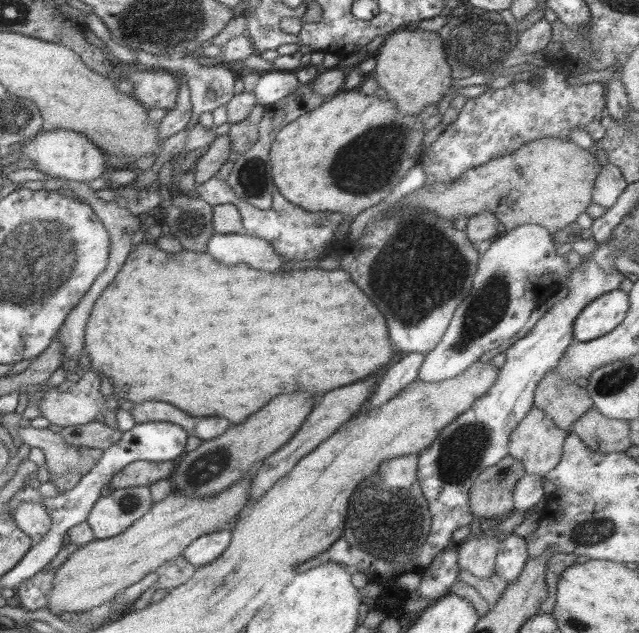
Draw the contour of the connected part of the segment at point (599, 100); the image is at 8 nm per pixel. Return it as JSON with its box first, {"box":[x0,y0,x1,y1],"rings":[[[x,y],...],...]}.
{"box":[419,63,605,188],"rings":[[[554,63],[548,64],[542,68],[543,77],[542,83],[538,85],[531,85],[531,81],[522,81],[517,80],[516,82],[509,83],[504,88],[494,89],[491,87],[486,87],[485,91],[480,93],[478,96],[468,98],[463,107],[460,109],[458,116],[454,122],[446,125],[446,128],[439,133],[436,140],[432,142],[428,147],[426,147],[426,153],[420,154],[419,160],[424,158],[422,161],[422,172],[426,173],[426,183],[422,185],[422,188],[426,188],[426,186],[432,186],[432,184],[442,184],[442,182],[452,182],[458,178],[462,173],[470,168],[475,168],[481,166],[488,162],[488,160],[494,160],[494,158],[498,158],[500,156],[504,156],[504,154],[510,154],[510,152],[514,152],[514,150],[518,150],[520,146],[524,146],[524,144],[528,144],[528,142],[532,142],[532,140],[537,140],[538,138],[562,138],[562,140],[570,140],[571,132],[575,129],[580,129],[586,132],[593,141],[600,141],[604,137],[604,128],[599,124],[601,120],[600,112],[604,110],[605,107],[605,88],[602,85],[593,85],[590,83],[582,84],[580,86],[569,87],[566,85],[565,79],[568,77],[568,67],[564,65],[564,63]]]}

